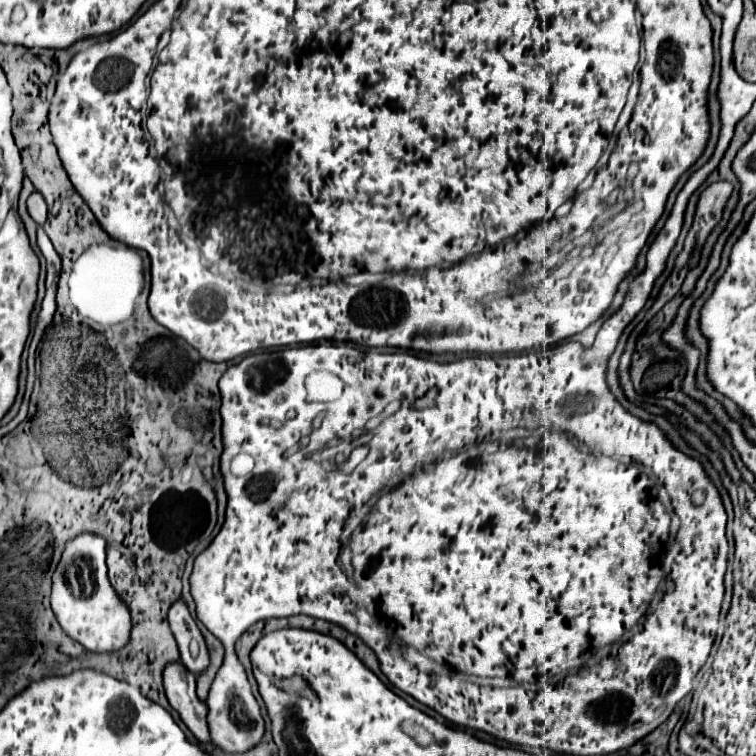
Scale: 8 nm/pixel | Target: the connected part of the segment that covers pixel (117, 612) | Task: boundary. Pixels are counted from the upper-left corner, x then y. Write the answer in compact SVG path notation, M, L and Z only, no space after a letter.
M81 533L67 541L59 565L53 573L51 609L67 635L93 653L121 649L129 641L131 619L127 607L115 595L105 565L105 539L93 533Z

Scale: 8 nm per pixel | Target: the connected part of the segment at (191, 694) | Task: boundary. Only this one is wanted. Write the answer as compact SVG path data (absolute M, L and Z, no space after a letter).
M169 663L163 671L163 685L169 705L181 715L181 721L201 741L211 743L207 727L207 705L195 693L195 675L181 663Z

